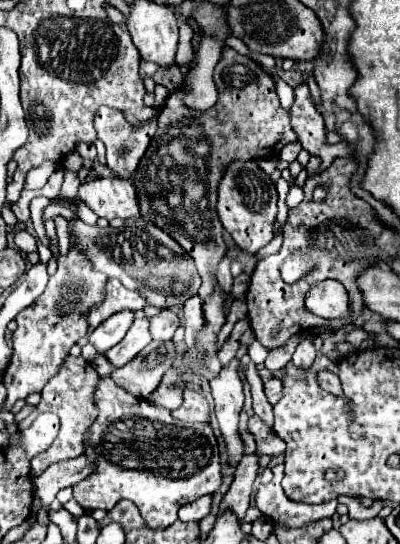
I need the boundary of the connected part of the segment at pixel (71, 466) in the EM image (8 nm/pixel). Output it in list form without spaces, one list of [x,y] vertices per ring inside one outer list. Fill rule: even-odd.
[[[80,455],[78,459],[68,459],[62,463],[50,465],[40,477],[34,479],[34,495],[42,499],[42,509],[36,518],[46,526],[50,523],[46,507],[56,499],[56,493],[64,487],[74,487],[82,479],[86,479],[94,471],[94,463],[88,461],[86,455]]]

